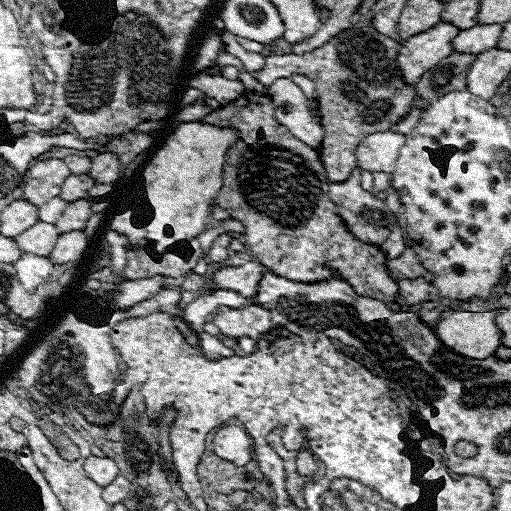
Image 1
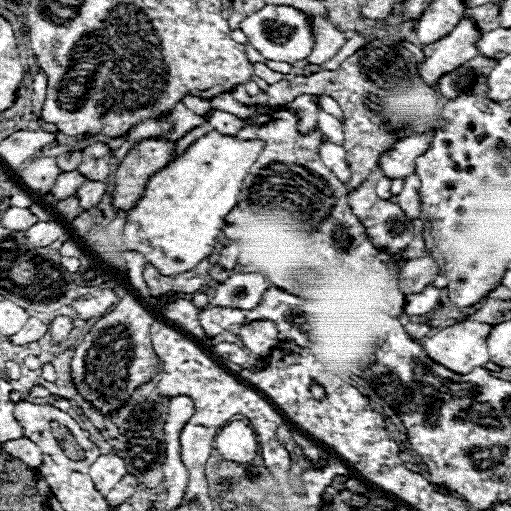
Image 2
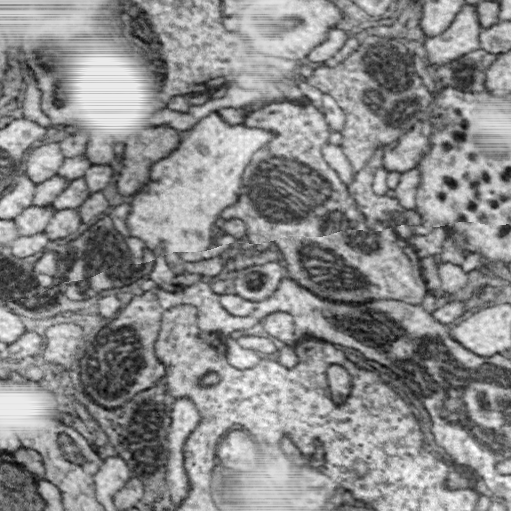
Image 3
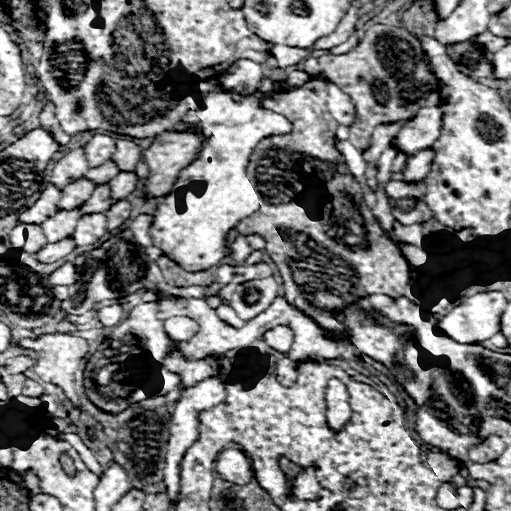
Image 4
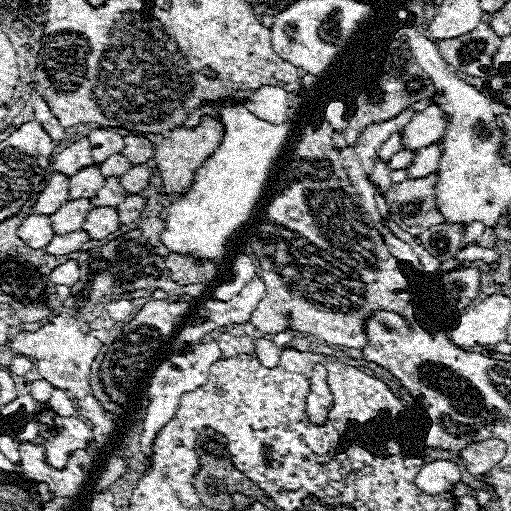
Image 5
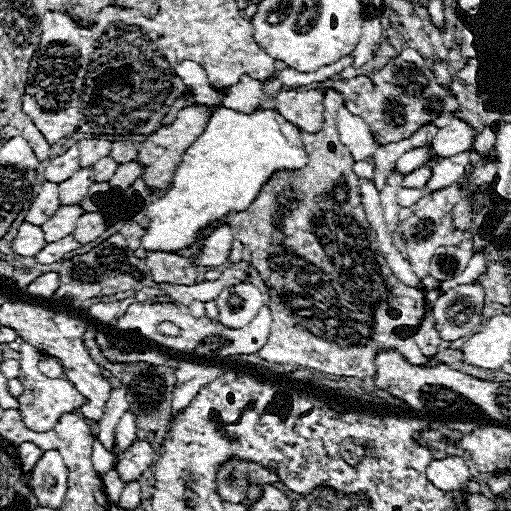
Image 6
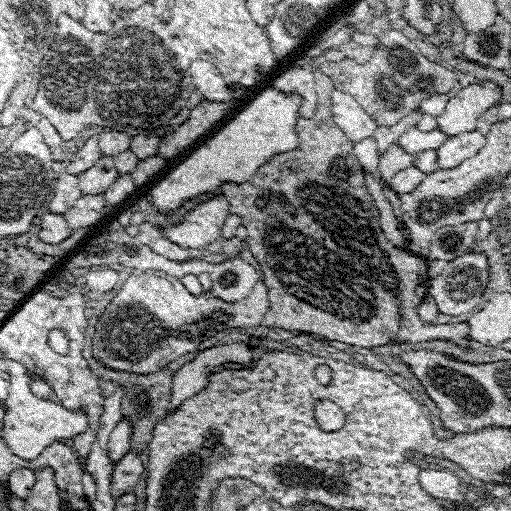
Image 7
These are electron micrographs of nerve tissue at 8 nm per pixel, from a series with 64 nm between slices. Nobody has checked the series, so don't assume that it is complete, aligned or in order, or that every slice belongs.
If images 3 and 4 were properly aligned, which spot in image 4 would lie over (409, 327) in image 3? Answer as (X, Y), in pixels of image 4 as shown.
(390, 316)

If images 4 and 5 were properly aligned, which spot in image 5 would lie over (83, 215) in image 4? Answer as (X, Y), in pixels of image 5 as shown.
(87, 212)

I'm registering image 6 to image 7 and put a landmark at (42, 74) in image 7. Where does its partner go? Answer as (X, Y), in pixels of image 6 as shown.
(29, 81)

